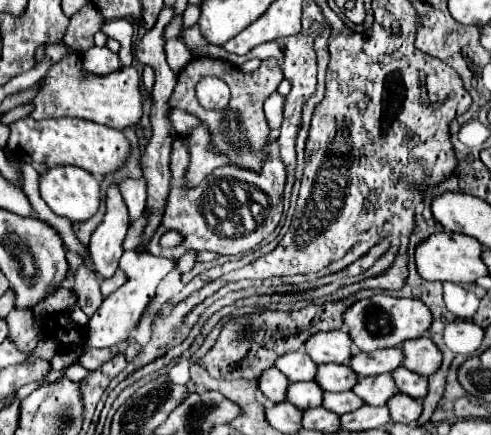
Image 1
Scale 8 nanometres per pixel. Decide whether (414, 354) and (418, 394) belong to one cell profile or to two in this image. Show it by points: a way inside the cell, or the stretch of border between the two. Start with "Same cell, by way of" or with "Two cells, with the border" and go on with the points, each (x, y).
Two cells, with the border (402, 365), (405, 366), (405, 368), (408, 368), (411, 372), (415, 372), (415, 374), (420, 374), (421, 376), (428, 377)

